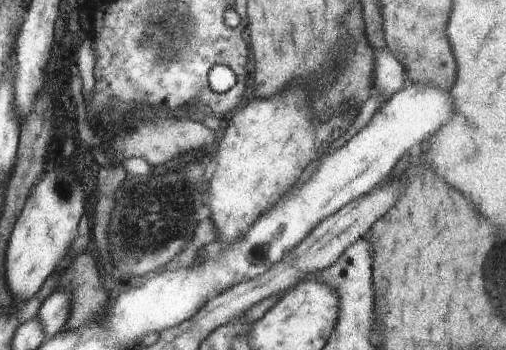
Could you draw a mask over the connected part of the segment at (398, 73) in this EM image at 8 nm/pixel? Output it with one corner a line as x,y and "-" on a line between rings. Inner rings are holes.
380,48
376,50
374,62
374,87
372,94
383,96
388,102
394,94
398,94
406,85
405,70
402,64
394,58
391,50

